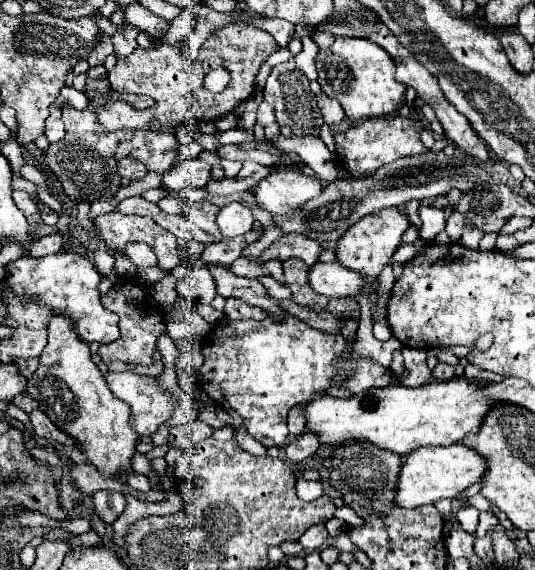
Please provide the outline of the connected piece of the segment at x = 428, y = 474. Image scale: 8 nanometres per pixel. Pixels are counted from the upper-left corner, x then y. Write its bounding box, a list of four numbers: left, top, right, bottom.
[397,444,487,508]

